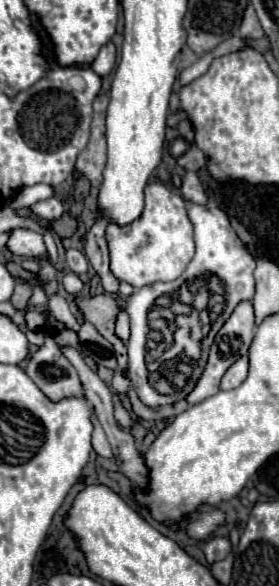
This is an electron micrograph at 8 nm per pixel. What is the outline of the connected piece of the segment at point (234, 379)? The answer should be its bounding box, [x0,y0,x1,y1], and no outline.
[222,357,248,389]

